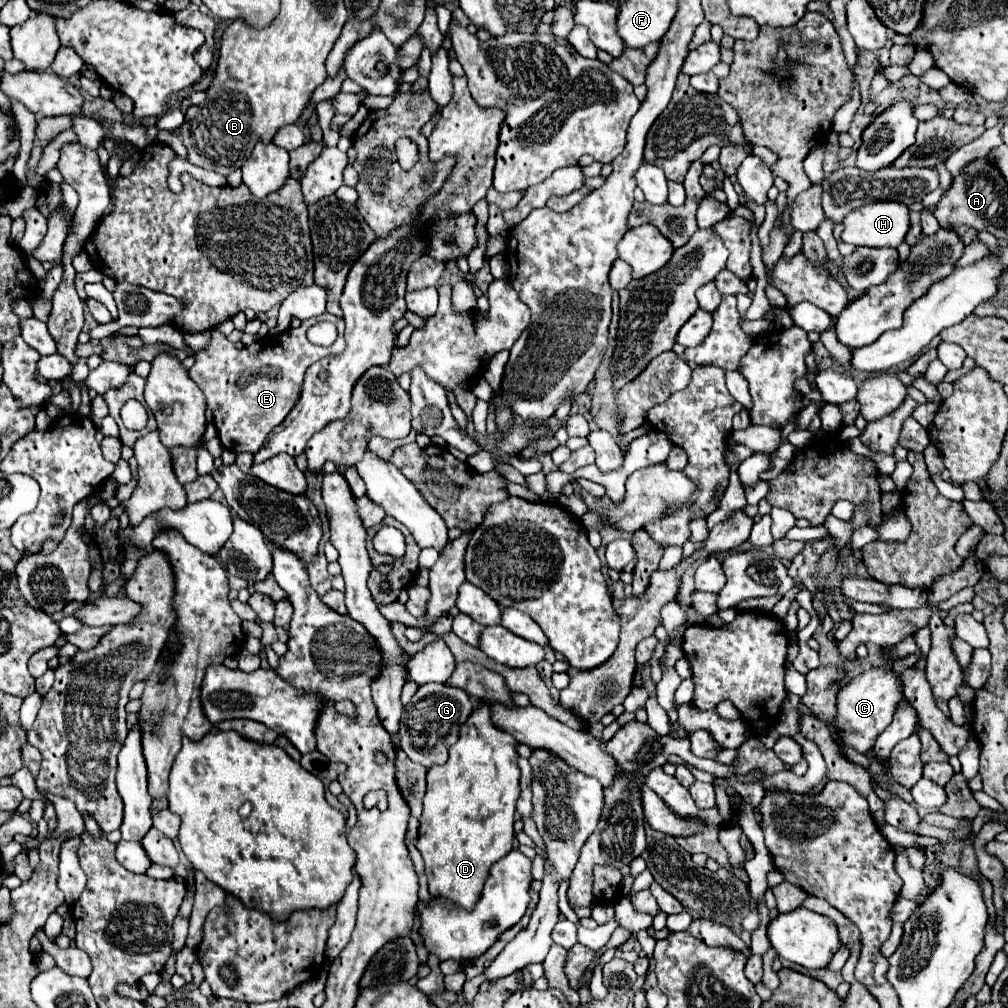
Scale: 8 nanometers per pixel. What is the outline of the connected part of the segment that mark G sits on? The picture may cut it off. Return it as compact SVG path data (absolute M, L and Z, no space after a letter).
M426 683L418 687L412 695L410 703L404 707L404 715L400 721L400 749L414 761L430 769L432 765L444 765L448 759L448 749L460 737L460 727L468 721L474 703L470 701L466 691L442 685L442 683Z

